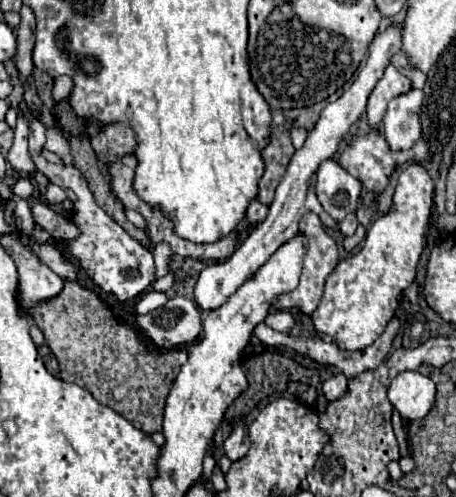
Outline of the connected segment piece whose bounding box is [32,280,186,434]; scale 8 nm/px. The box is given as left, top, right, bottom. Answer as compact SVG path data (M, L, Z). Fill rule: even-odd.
M68 282L62 290L62 294L50 302L38 304L32 310L32 318L42 330L46 344L54 352L58 364L60 364L60 378L66 382L74 382L86 390L92 392L92 396L100 402L130 420L138 430L146 434L162 432L162 416L164 416L164 404L166 396L180 372L180 366L186 362L184 350L162 350L152 344L148 344L136 328L130 324L122 324L116 320L112 310L90 290L82 288L76 282Z

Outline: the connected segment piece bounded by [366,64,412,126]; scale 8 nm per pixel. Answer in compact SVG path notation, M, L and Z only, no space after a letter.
M388 66L384 76L378 80L376 88L372 90L370 98L368 98L368 108L366 108L366 114L368 114L368 124L370 126L376 126L384 112L386 112L386 106L388 102L398 96L398 94L404 94L404 92L410 92L412 90L412 82L406 74L402 74L396 66Z

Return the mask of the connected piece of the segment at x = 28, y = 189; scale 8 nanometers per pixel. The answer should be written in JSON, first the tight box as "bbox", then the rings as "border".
{"bbox":[12,176,34,198],"border":[[[22,176],[22,178],[18,178],[18,180],[16,180],[16,184],[14,184],[14,188],[12,188],[12,192],[14,192],[16,196],[30,198],[30,196],[32,196],[32,192],[34,192],[34,186],[32,186],[30,176]]]}

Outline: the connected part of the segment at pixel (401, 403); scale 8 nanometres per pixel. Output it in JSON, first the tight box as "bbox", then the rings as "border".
{"bbox":[388,372,436,422],"border":[[[400,372],[388,388],[388,400],[400,418],[410,422],[428,414],[434,404],[434,392],[436,386],[428,376],[420,372]]]}

